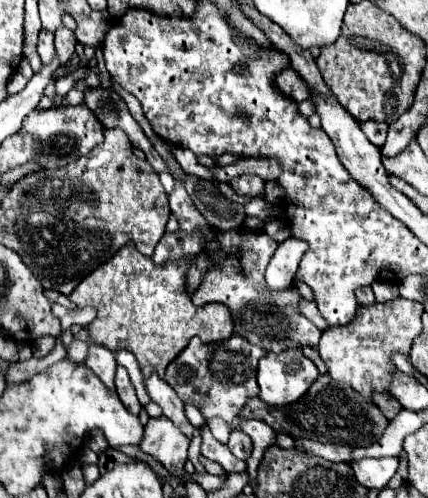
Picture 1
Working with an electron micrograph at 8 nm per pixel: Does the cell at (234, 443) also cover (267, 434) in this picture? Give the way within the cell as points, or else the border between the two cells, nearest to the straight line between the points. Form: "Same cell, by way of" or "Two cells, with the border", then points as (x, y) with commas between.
Two cells, with the border (235, 428), (237, 430), (243, 431), (244, 433), (247, 433), (250, 436), (251, 442), (253, 444), (251, 455), (246, 460)

